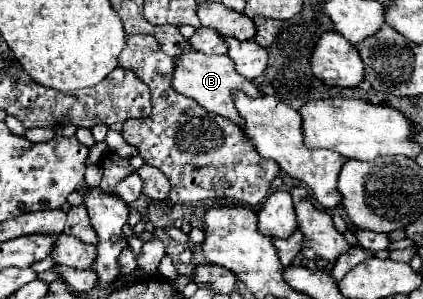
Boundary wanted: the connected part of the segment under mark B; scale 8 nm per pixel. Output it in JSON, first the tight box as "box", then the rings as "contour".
{"box":[172,52,264,126],"contour":[[[186,52],[180,58],[176,58],[172,86],[180,94],[186,94],[186,96],[194,98],[196,102],[200,102],[200,106],[204,106],[208,112],[226,116],[228,120],[232,120],[238,126],[244,126],[244,118],[238,114],[238,110],[234,106],[234,92],[242,90],[242,92],[248,92],[250,96],[264,96],[260,92],[260,88],[254,86],[252,80],[248,80],[236,72],[230,56],[216,56],[216,54],[208,56],[204,52]]]}

